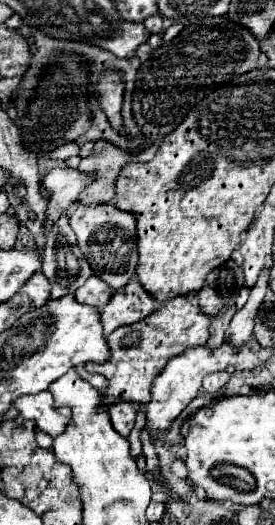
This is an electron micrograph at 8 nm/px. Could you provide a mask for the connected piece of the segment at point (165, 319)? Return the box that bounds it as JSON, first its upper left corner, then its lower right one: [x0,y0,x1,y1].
[85,296,211,406]

